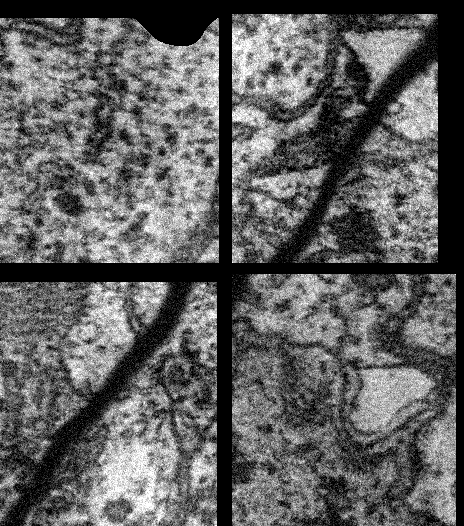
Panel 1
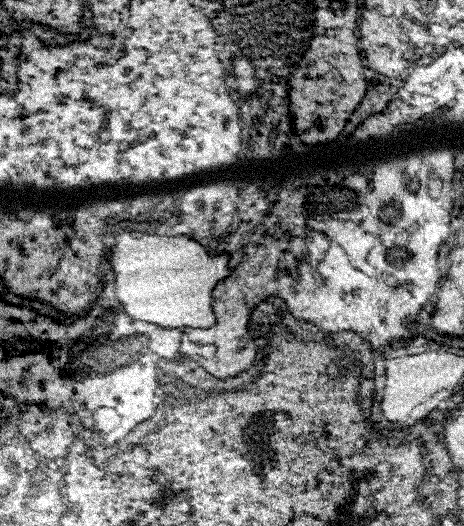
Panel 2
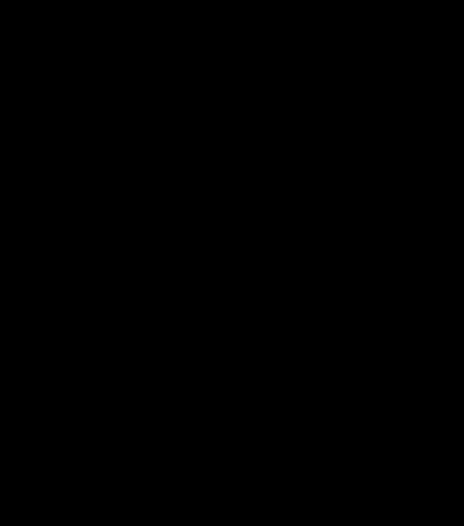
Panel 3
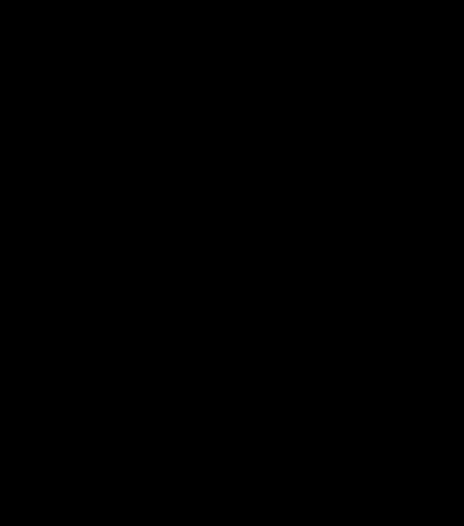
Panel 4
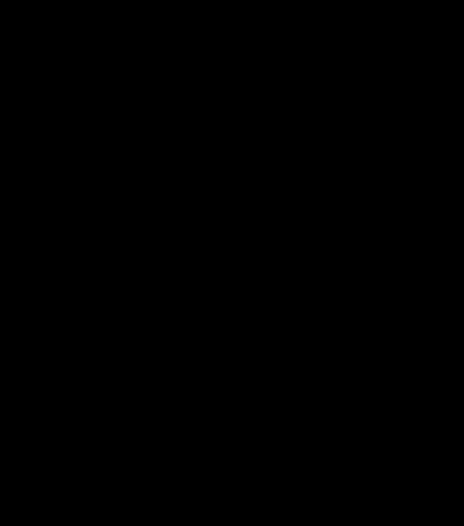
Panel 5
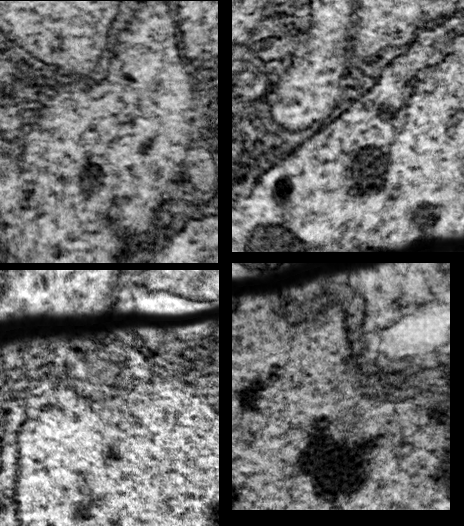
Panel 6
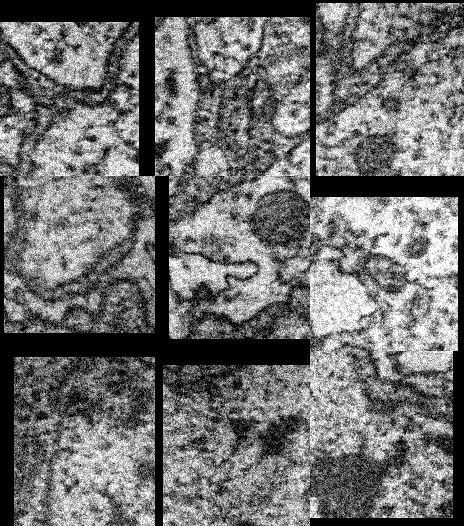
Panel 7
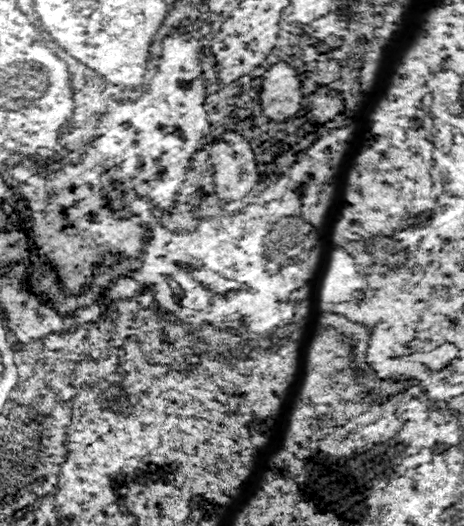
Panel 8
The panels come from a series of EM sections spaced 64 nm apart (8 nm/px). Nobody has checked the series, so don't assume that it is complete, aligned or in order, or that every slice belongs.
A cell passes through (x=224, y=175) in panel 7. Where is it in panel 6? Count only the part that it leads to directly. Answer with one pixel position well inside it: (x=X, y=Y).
(x=203, y=169)

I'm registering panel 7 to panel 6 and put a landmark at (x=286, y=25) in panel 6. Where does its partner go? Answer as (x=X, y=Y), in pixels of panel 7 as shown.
(x=285, y=44)

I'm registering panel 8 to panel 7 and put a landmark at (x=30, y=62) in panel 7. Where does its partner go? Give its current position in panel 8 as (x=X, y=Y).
(x=59, y=46)

